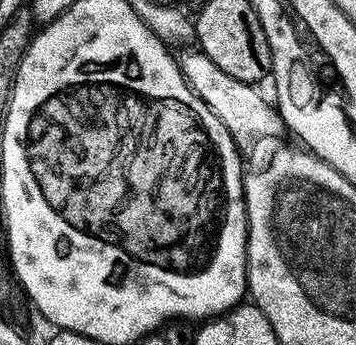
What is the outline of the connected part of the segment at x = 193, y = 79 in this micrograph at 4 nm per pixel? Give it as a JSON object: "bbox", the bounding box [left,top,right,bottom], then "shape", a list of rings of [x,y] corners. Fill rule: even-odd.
{"bbox":[180,52,287,144],"shape":[[[203,52],[181,55],[180,65],[182,74],[186,77],[186,83],[193,88],[196,96],[200,96],[200,100],[204,100],[204,104],[208,104],[208,108],[212,108],[212,112],[227,126],[235,139],[252,144],[261,138],[278,140],[282,138],[281,134],[287,133],[282,115],[271,103],[270,106],[266,103],[266,98],[257,85],[242,83],[228,76],[227,72],[222,72],[221,68]]]}

